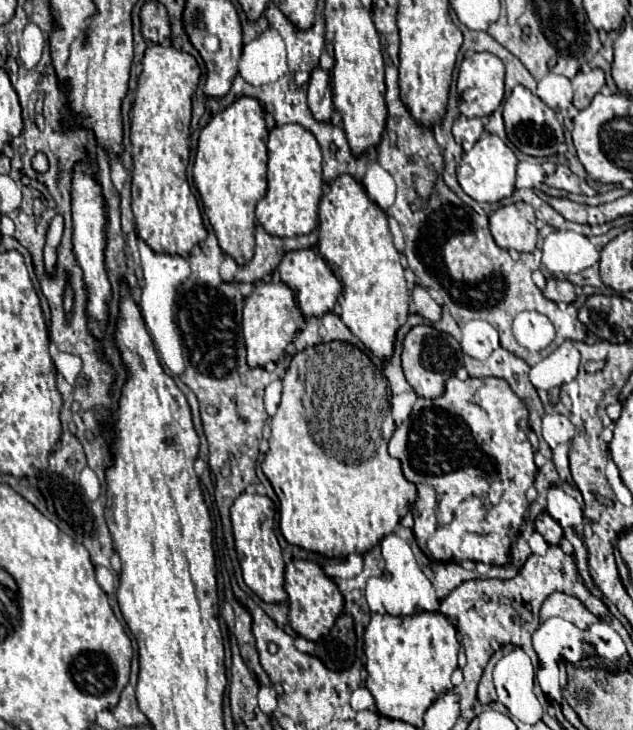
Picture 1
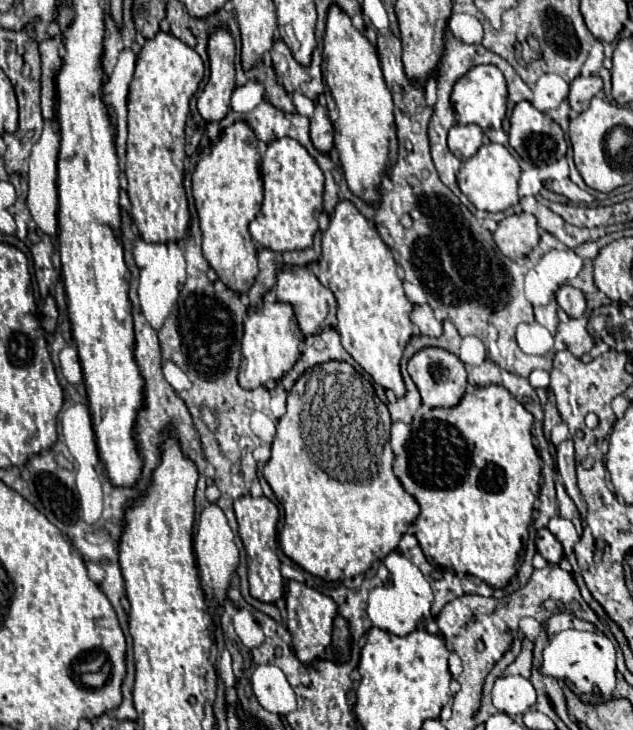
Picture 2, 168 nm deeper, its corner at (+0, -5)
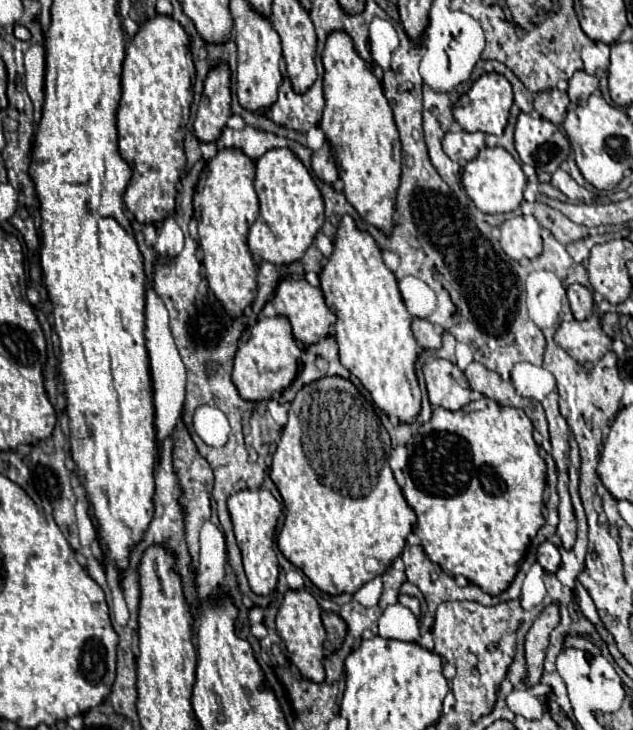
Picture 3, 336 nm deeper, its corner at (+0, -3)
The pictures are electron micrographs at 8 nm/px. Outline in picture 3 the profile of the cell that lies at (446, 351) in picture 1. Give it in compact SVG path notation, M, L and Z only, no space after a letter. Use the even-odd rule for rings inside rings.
M442 358L428 360L424 364L424 378L432 406L460 410L470 402L468 380L456 364Z

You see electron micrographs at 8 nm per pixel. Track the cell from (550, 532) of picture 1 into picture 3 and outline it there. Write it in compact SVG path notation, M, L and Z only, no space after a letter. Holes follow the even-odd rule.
M544 542L538 548L538 564L546 570L546 572L556 572L560 566L560 552L556 546L552 546L552 542Z

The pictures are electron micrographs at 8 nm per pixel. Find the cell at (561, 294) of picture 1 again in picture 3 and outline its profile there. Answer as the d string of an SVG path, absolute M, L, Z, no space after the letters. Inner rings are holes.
M582 284L568 286L568 300L570 300L570 308L576 320L586 320L594 312L592 292Z

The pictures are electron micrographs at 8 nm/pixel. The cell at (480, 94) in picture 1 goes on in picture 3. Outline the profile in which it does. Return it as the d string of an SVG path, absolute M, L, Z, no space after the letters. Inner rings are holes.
M482 74L474 82L470 92L458 100L458 108L454 108L454 118L466 132L484 132L484 134L502 136L502 132L508 124L510 106L512 106L510 82L502 74Z

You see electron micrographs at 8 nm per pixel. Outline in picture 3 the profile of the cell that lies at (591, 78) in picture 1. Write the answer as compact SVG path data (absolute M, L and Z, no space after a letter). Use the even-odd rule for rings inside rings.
M584 70L574 72L574 76L568 80L568 96L572 104L584 104L590 94L598 90L598 78L586 74Z

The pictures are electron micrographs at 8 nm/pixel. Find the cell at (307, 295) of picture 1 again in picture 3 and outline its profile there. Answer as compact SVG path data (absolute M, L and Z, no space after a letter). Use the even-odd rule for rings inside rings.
M284 278L280 282L280 286L276 288L276 294L272 298L272 306L276 310L276 314L280 316L286 316L290 320L290 326L292 326L292 334L294 334L294 340L304 344L304 346L310 346L322 338L328 336L328 330L330 326L334 324L332 318L336 318L326 302L324 302L324 294L320 288L316 286L310 286L304 278Z

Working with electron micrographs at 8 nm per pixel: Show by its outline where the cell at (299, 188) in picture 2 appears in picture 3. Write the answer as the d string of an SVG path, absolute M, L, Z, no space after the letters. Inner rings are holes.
M288 148L270 150L256 160L254 188L260 200L260 216L248 232L250 252L276 266L300 260L324 224L324 202L310 172Z

